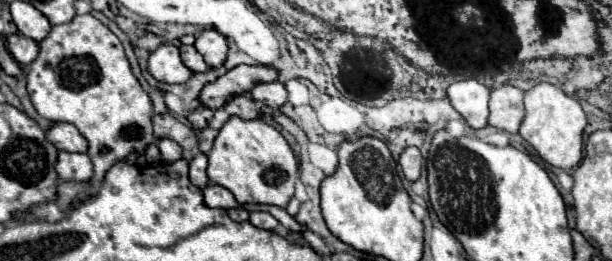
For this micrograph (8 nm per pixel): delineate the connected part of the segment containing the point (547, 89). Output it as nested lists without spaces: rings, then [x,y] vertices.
[[[542,82],[526,92],[524,96],[526,106],[526,118],[520,126],[520,136],[554,168],[576,168],[582,160],[584,150],[584,138],[582,132],[588,124],[588,118],[582,110],[582,104],[570,96],[566,96],[556,86]]]

